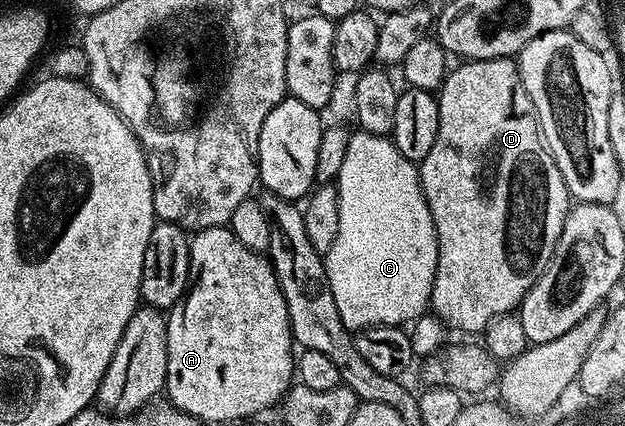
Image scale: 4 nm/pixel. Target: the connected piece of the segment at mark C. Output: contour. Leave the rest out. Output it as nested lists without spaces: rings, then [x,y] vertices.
[[[354,131],[348,137],[348,151],[344,151],[344,163],[340,163],[340,171],[336,178],[338,191],[338,207],[340,215],[340,231],[336,231],[336,243],[332,243],[330,252],[325,254],[324,264],[326,277],[332,287],[332,299],[336,299],[336,311],[340,311],[340,319],[344,327],[351,331],[361,331],[375,327],[402,327],[407,323],[413,323],[427,312],[430,303],[430,292],[438,266],[438,240],[436,239],[436,227],[432,223],[432,215],[428,211],[428,203],[422,194],[422,181],[418,178],[418,165],[409,161],[394,146],[389,136],[381,137],[371,133]]]

